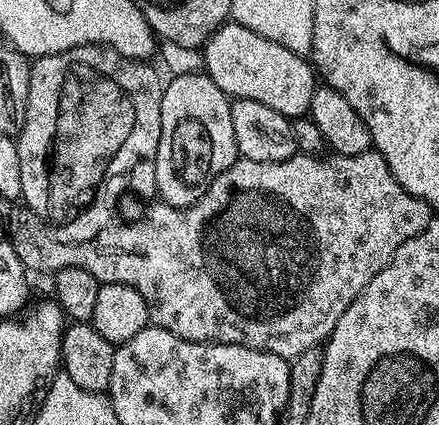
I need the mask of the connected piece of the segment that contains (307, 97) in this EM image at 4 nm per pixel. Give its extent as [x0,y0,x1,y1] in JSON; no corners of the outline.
[201,20,316,120]

